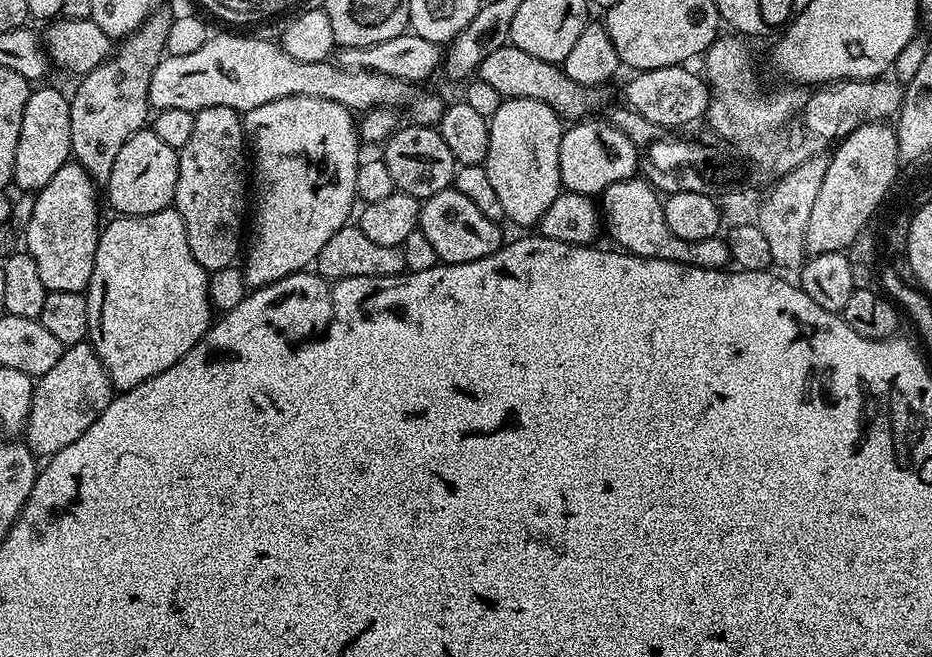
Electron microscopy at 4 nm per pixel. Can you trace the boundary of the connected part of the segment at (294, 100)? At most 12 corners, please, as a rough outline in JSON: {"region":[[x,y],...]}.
{"region":[[291,96],[243,113],[255,290],[349,223],[353,113]]}

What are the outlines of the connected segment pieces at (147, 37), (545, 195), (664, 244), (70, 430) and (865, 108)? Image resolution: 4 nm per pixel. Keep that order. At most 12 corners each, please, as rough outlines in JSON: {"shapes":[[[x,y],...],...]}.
{"shapes":[[[157,10],[71,93],[75,163],[107,185],[149,123],[173,13]],[[501,99],[484,169],[504,220],[539,225],[562,190],[565,125],[546,102]],[[633,178],[602,193],[617,249],[702,270],[727,269],[719,235],[678,238],[655,190]],[[69,344],[35,381],[26,443],[78,442],[114,389],[92,345]],[[889,78],[833,80],[802,109],[813,141],[839,142],[899,113]]]}

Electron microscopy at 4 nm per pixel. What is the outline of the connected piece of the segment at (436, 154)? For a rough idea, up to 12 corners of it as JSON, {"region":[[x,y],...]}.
{"region":[[397,127],[382,159],[396,191],[423,202],[458,165],[439,127]]}

